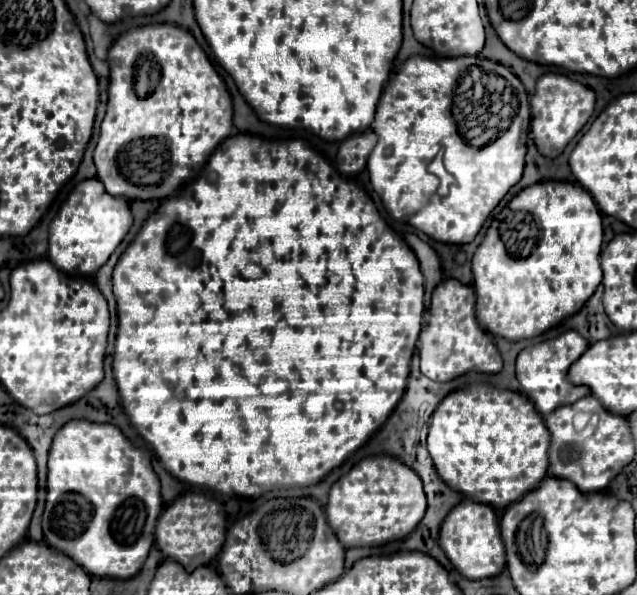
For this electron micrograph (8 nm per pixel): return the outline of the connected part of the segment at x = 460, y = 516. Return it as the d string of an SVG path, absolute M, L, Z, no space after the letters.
M465 499L457 507L453 507L453 511L445 517L441 525L439 545L453 567L467 579L495 577L505 569L505 547L501 541L497 515L489 505Z

